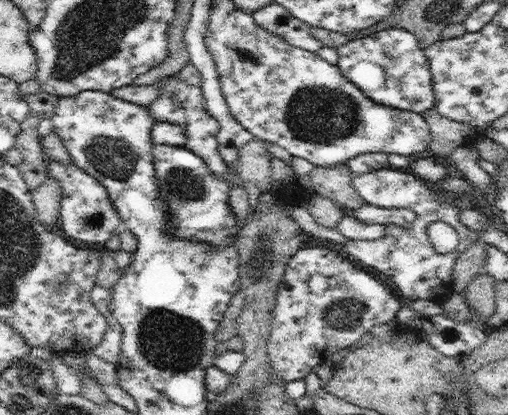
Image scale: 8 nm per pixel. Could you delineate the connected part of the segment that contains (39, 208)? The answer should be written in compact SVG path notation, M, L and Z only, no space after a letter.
M48 179L31 193L36 215L44 224L53 225L59 221L61 209L61 189L55 179Z

